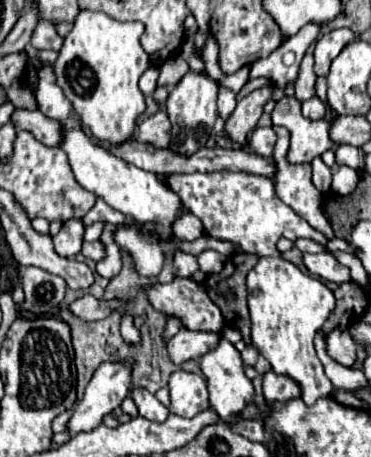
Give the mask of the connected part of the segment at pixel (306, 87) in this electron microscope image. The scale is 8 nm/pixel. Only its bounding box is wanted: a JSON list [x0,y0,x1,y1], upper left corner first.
[294,53,316,101]

